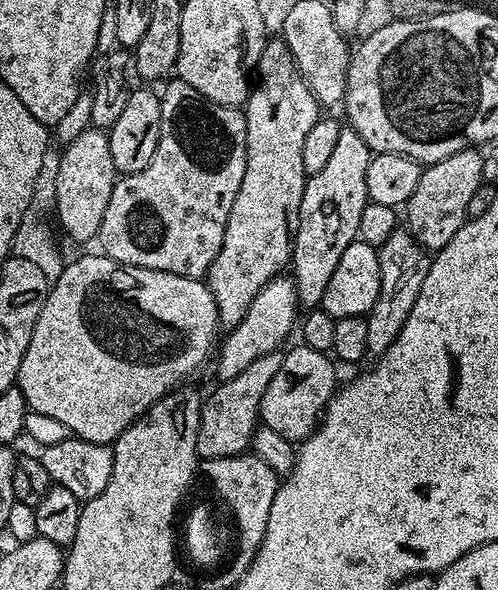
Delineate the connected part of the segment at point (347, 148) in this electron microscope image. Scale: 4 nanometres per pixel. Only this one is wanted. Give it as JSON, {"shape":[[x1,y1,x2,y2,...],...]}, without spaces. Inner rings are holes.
{"shape":[[343,125,337,133,337,142,328,163,322,169,317,169,317,173,306,176,299,197,299,219,293,228,289,260,289,275,295,281,300,308,315,309,322,304,329,277,333,277,337,264,341,262,341,253,345,253,345,249,349,249,349,245,359,239,361,213,369,202,365,189,365,172,369,170,372,154,369,145,361,141,361,133,357,133,350,125]]}

